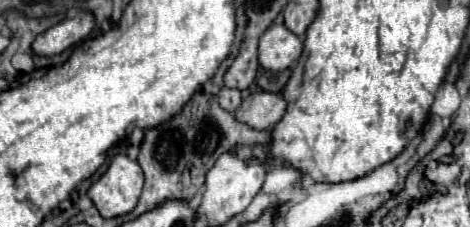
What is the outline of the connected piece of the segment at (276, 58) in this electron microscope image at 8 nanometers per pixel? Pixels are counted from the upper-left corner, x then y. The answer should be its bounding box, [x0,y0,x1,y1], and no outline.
[259,25,303,71]

